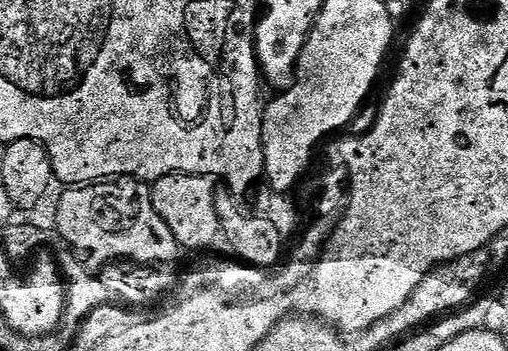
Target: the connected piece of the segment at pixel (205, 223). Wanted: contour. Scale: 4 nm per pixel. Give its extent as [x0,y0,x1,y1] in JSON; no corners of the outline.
[151,174,221,250]

